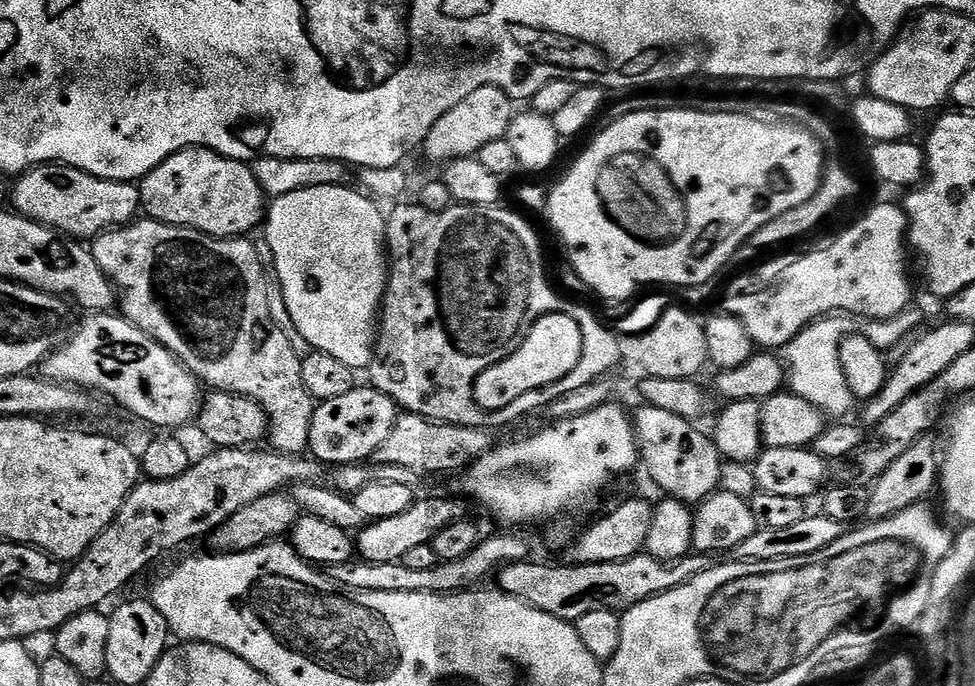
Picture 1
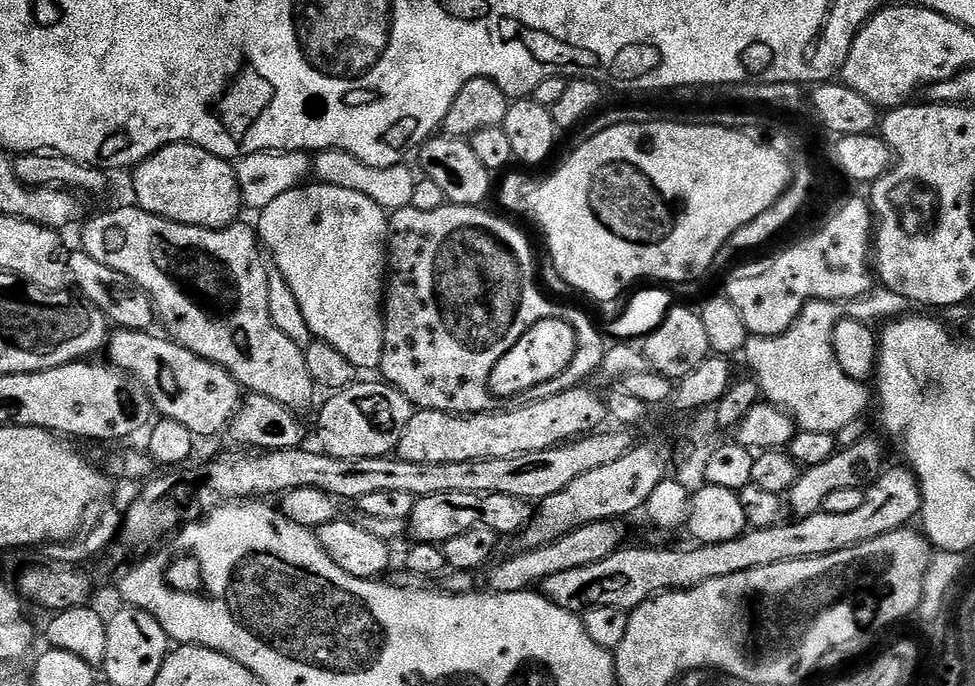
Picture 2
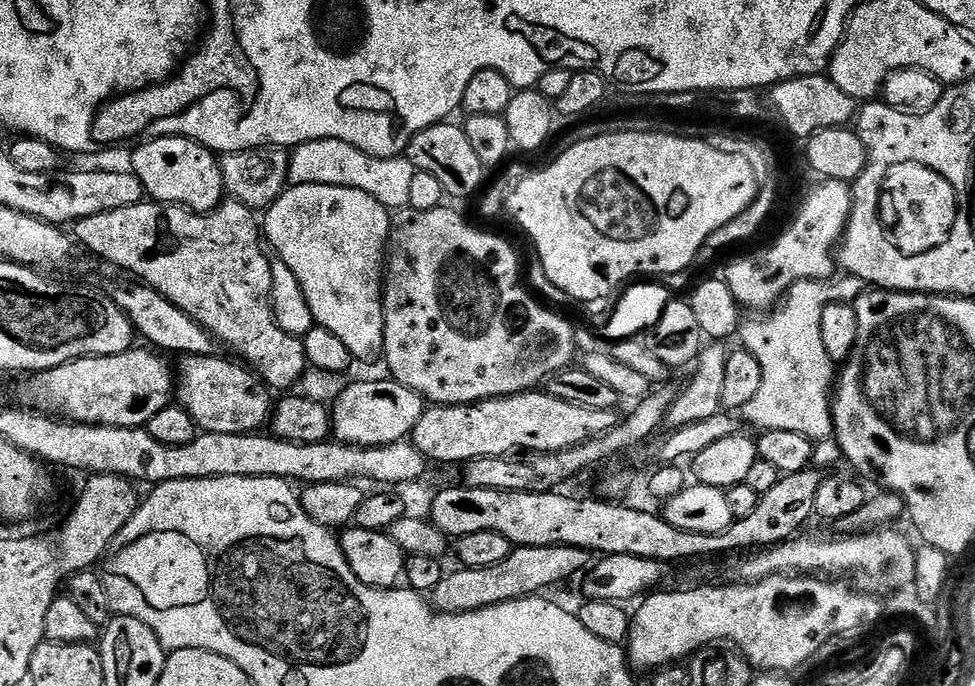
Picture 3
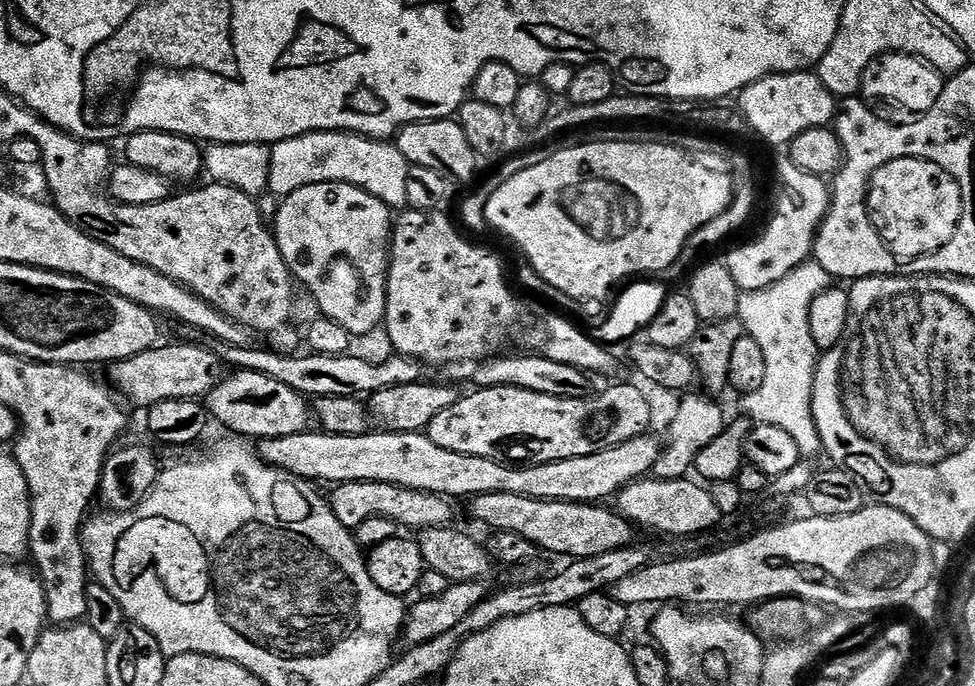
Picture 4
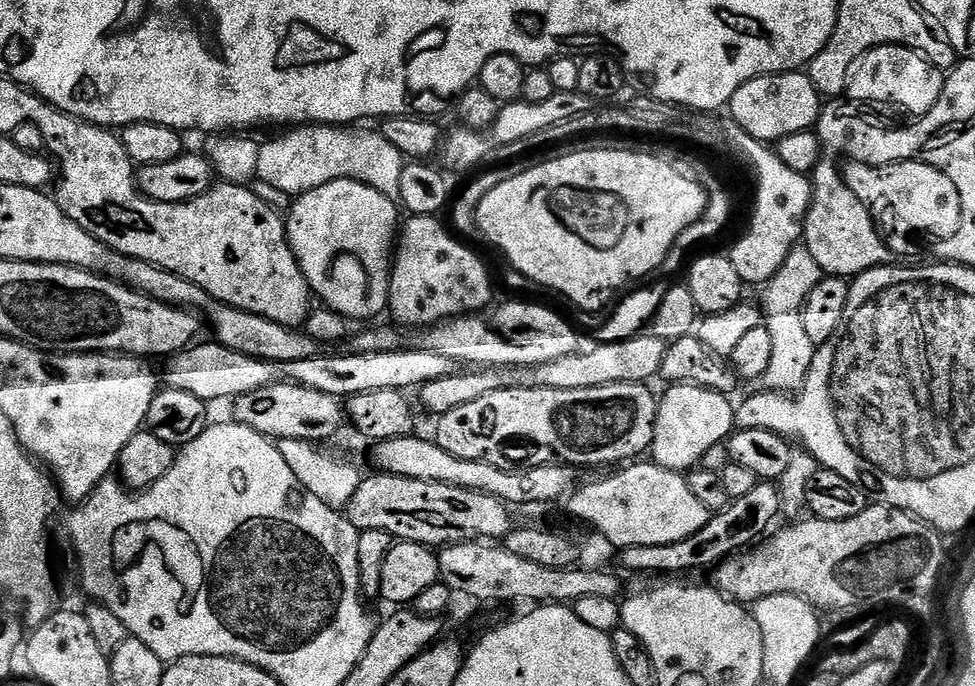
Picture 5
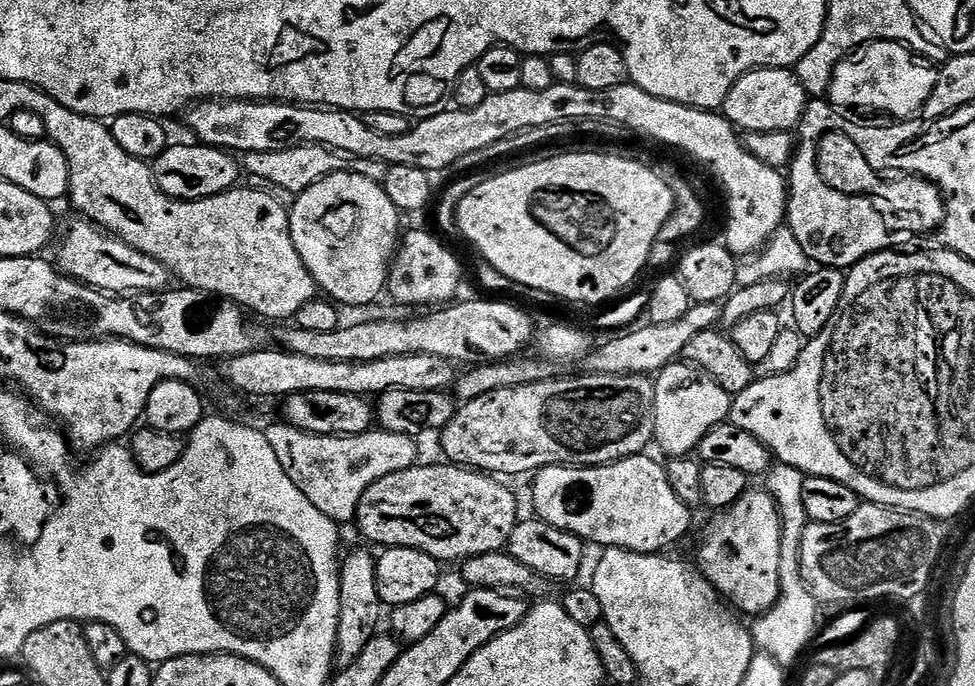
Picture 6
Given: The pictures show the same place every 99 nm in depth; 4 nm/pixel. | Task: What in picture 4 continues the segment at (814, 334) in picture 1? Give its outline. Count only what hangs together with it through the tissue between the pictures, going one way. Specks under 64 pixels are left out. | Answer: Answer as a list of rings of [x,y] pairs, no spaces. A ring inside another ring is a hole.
[[[810,258],[802,266],[790,270],[786,278],[774,282],[774,286],[741,292],[735,315],[747,336],[758,342],[766,358],[766,379],[758,390],[743,397],[743,415],[753,425],[769,424],[778,426],[778,430],[786,430],[804,458],[816,458],[822,452],[818,426],[812,413],[816,365],[820,363],[822,353],[814,342],[814,334],[810,334],[810,306],[818,294],[833,284],[833,276],[826,274],[826,270]]]

